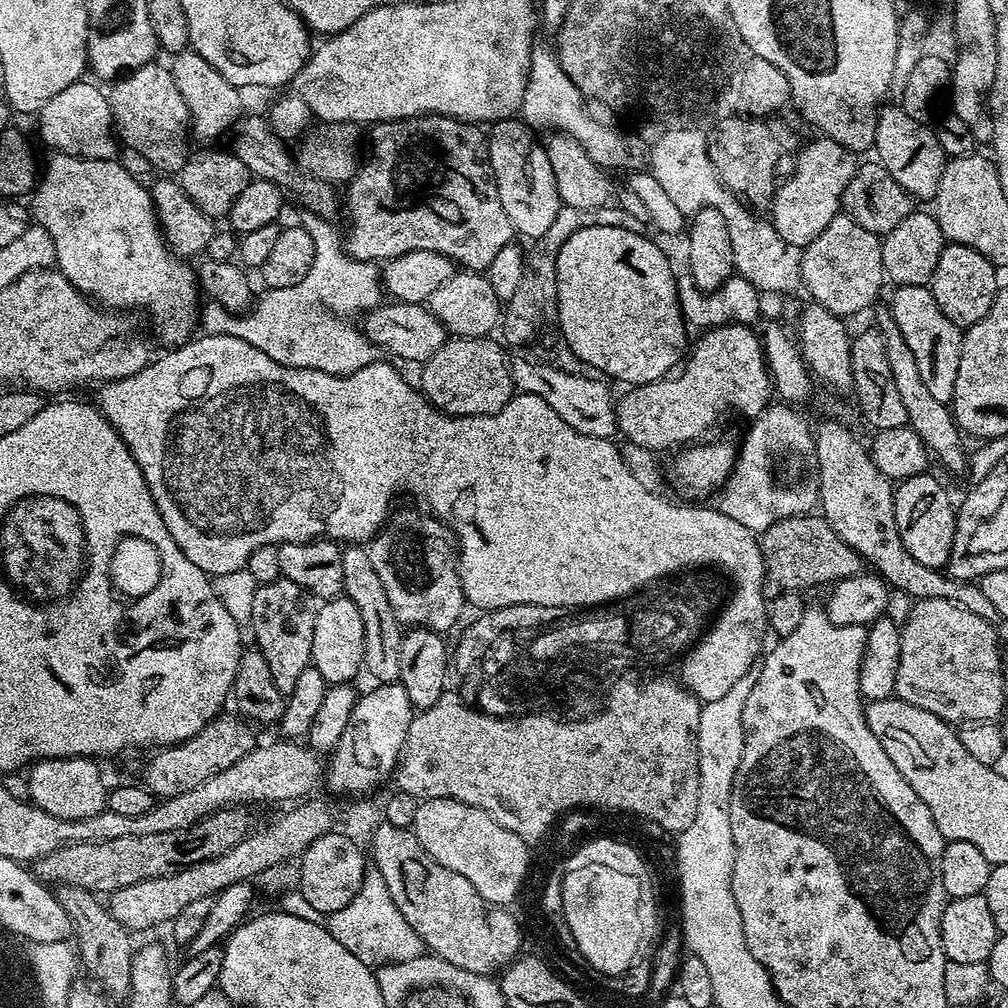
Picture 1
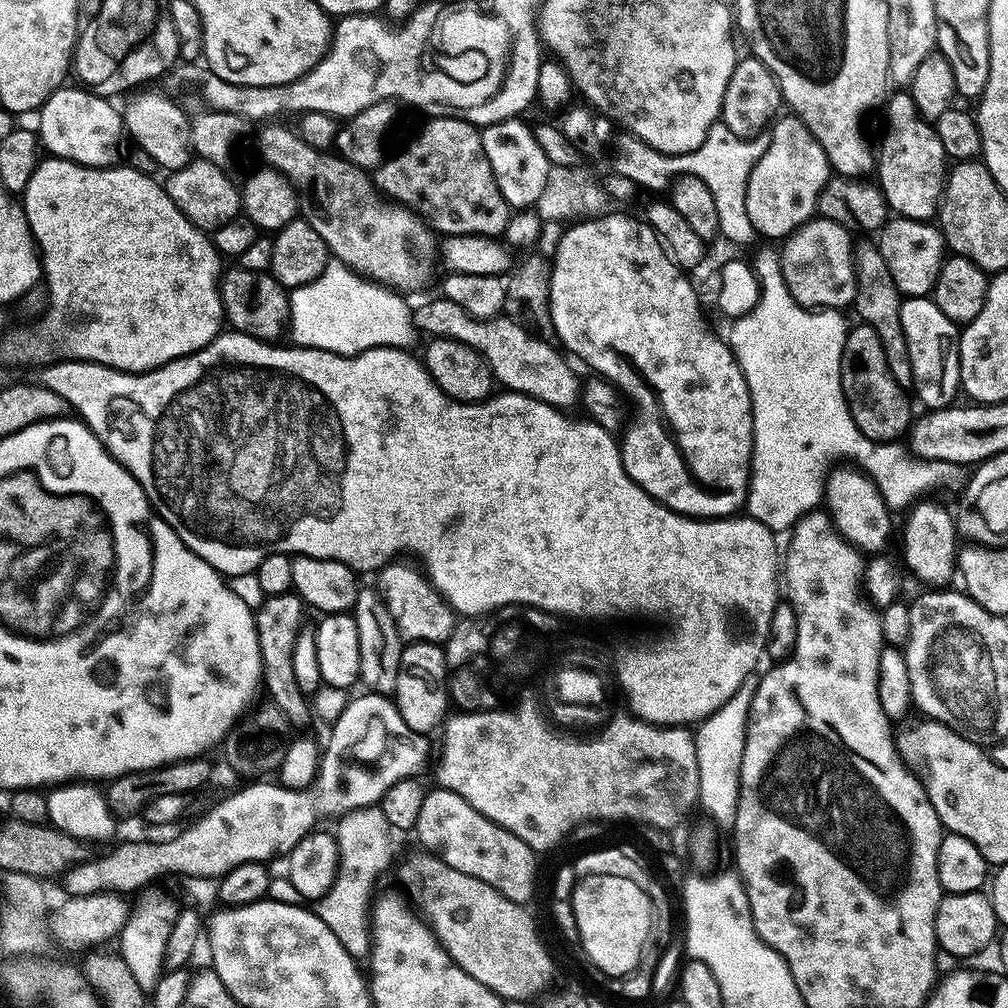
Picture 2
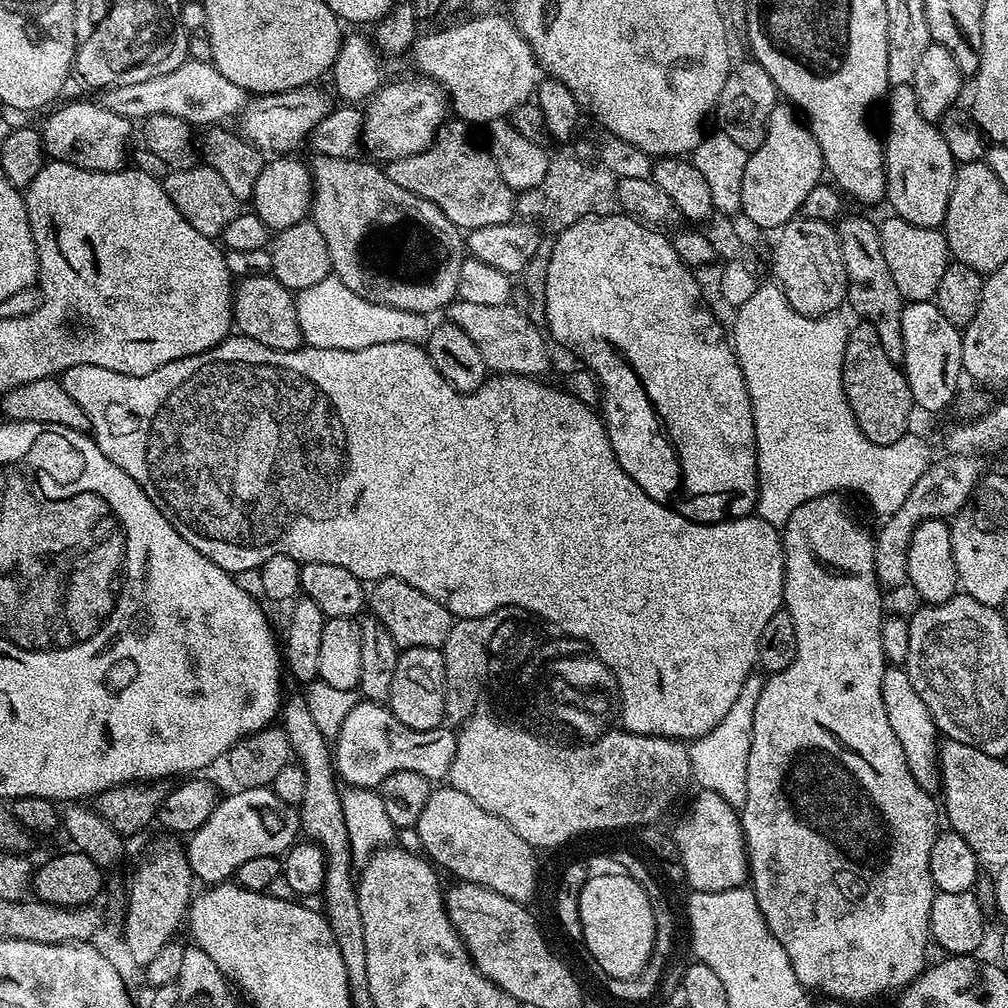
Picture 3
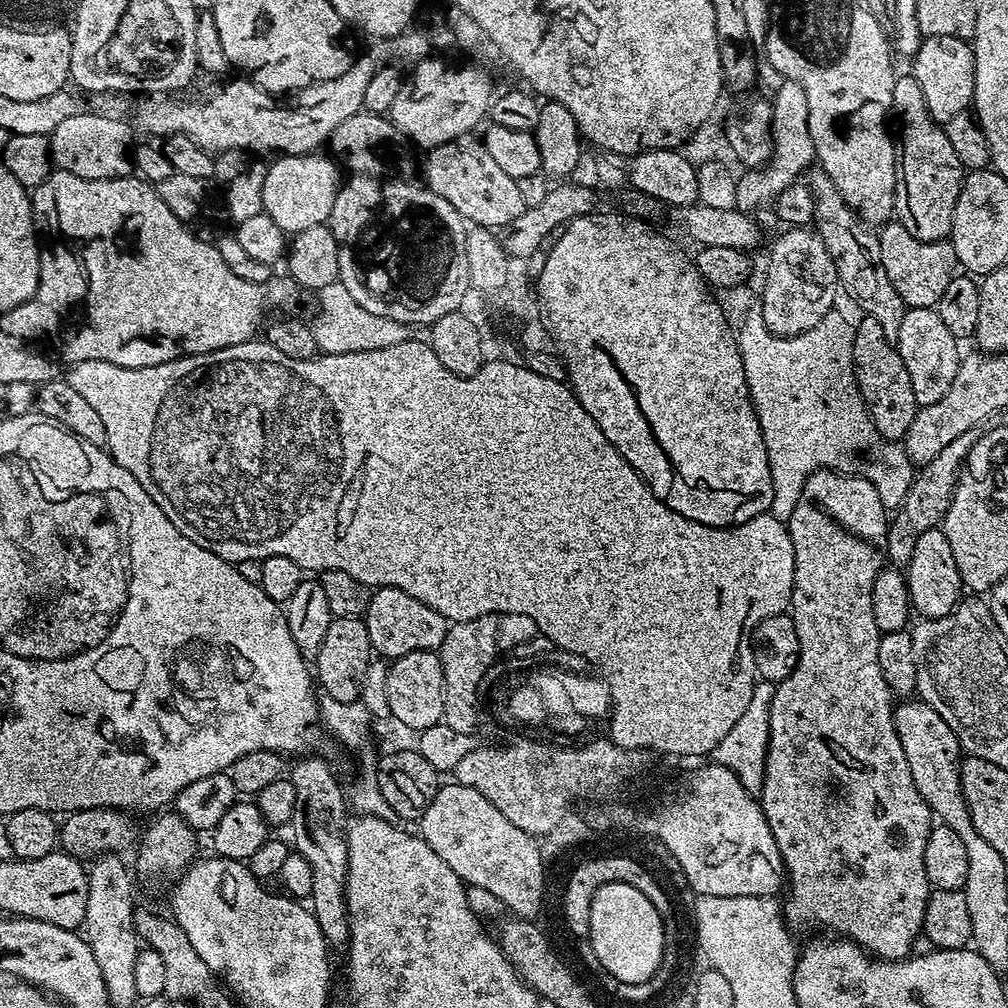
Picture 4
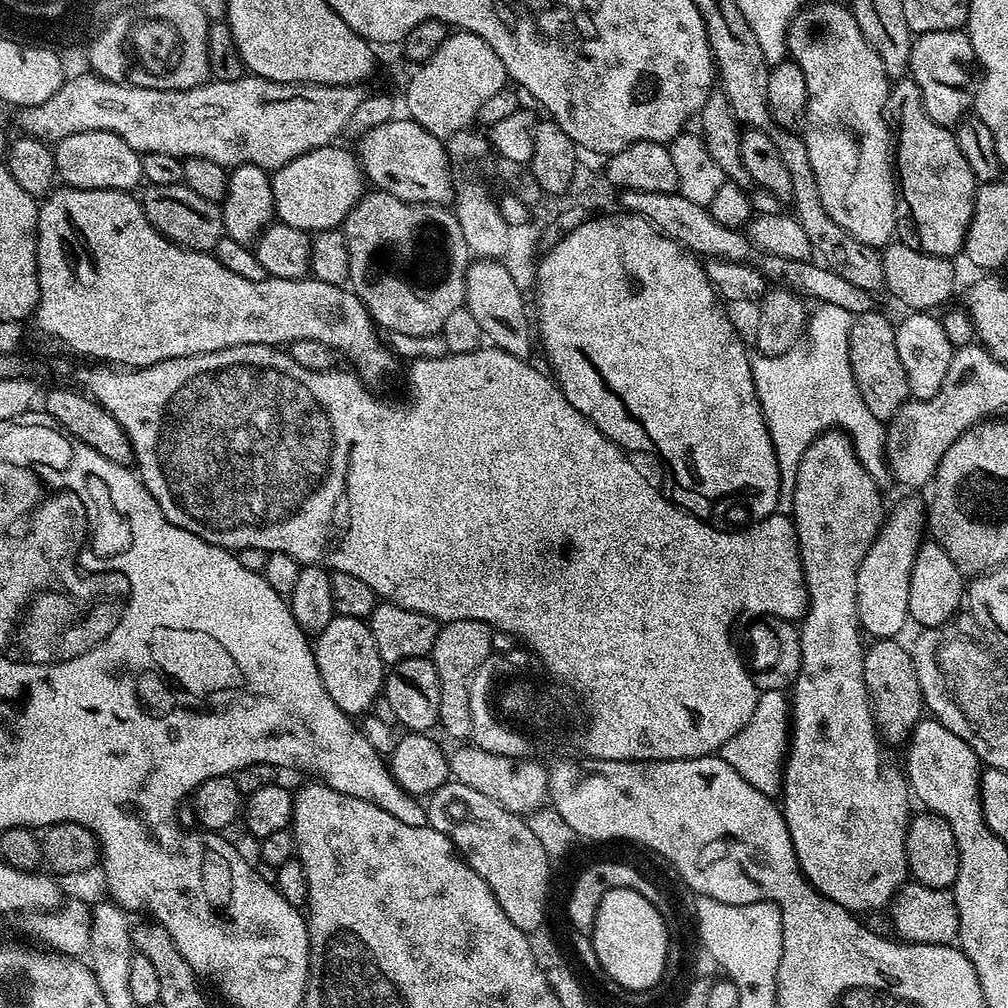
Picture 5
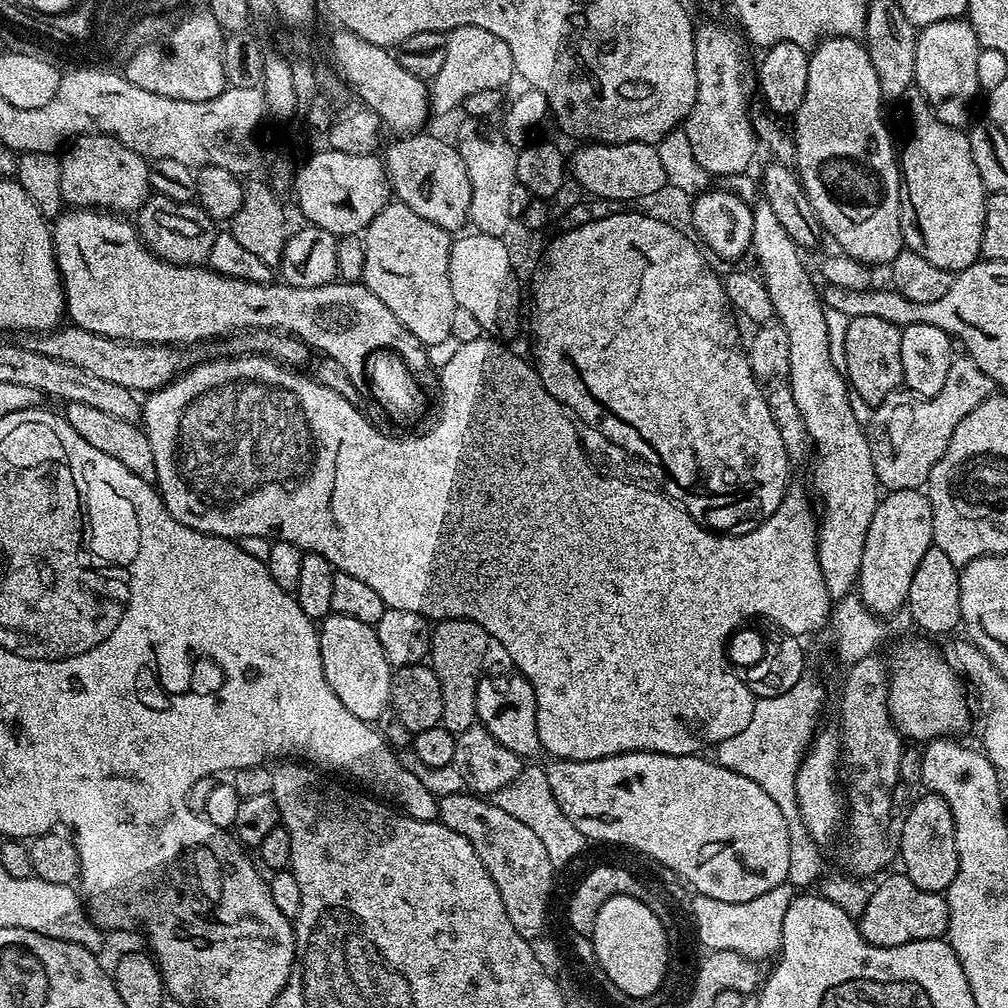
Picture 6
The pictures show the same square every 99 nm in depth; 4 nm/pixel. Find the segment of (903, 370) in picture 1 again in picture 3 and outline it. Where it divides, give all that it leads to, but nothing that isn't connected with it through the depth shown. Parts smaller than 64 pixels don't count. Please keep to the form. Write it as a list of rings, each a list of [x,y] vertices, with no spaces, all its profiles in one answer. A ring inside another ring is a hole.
[[[848,214],[835,225],[835,229],[848,279],[847,303],[849,305],[852,303],[853,310],[860,315],[857,317],[863,323],[874,326],[879,340],[882,341],[882,350],[886,350],[890,362],[903,365],[902,310],[906,302],[898,294],[898,286],[894,286],[894,278],[890,278],[890,266],[886,266],[886,254],[882,254],[877,221]]]

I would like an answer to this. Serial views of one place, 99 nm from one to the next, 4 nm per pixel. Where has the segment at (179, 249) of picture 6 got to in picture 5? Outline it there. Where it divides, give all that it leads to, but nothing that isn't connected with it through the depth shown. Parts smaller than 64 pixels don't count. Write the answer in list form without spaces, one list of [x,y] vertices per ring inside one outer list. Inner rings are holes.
[[[148,184],[143,189],[142,203],[146,218],[160,233],[173,240],[178,246],[189,248],[195,252],[211,253],[218,242],[225,239],[224,223],[220,213],[221,205],[210,198],[202,198],[185,184]],[[145,191],[145,192],[144,192]]]

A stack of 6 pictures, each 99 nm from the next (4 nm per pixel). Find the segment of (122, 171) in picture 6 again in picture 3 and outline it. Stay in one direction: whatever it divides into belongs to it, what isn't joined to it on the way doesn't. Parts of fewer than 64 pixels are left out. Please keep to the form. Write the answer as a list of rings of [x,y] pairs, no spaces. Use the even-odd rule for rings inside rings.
[[[72,100],[69,104],[63,104],[56,106],[61,106],[61,108],[53,107],[47,113],[47,115],[49,114],[48,121],[42,124],[45,153],[53,160],[70,162],[74,166],[94,170],[95,172],[119,172],[121,168],[125,167],[130,156],[128,135],[131,134],[132,128],[134,128],[133,121],[114,114],[114,110],[106,110],[98,102],[92,101],[91,104],[88,100]]]

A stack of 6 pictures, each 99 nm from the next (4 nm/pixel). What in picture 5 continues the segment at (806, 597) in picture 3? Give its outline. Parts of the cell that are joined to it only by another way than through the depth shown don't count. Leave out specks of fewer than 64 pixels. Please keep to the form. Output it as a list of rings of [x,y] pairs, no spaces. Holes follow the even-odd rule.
[[[825,430],[810,444],[806,454],[802,454],[802,462],[798,462],[796,475],[796,489],[792,499],[790,519],[796,526],[796,541],[800,547],[800,565],[804,571],[804,584],[808,588],[808,610],[799,621],[800,645],[802,646],[802,666],[798,670],[796,683],[790,689],[790,751],[784,765],[784,786],[782,789],[782,811],[784,821],[790,830],[790,838],[794,846],[794,854],[800,863],[800,873],[805,880],[818,889],[826,898],[838,902],[847,912],[876,912],[879,908],[887,909],[896,899],[896,893],[904,887],[909,879],[908,859],[906,858],[906,834],[908,833],[908,800],[910,789],[905,773],[896,768],[884,757],[885,745],[876,726],[876,716],[872,712],[872,697],[868,694],[868,687],[864,681],[864,653],[866,640],[860,627],[860,595],[858,594],[858,578],[860,577],[860,563],[870,550],[870,546],[880,533],[880,527],[886,519],[886,504],[880,497],[881,485],[877,484],[870,474],[858,462],[852,440],[845,432],[839,430]]]

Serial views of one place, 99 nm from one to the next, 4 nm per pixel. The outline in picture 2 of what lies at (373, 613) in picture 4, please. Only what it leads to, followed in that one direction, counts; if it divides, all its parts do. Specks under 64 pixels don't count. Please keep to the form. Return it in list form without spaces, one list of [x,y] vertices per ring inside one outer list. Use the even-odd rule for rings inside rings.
[[[389,562],[379,569],[378,591],[390,610],[390,618],[394,618],[398,626],[401,640],[413,644],[443,645],[454,630],[458,619],[457,613],[453,612],[448,601],[440,595],[435,585],[419,567],[411,568],[408,564],[400,563]]]

